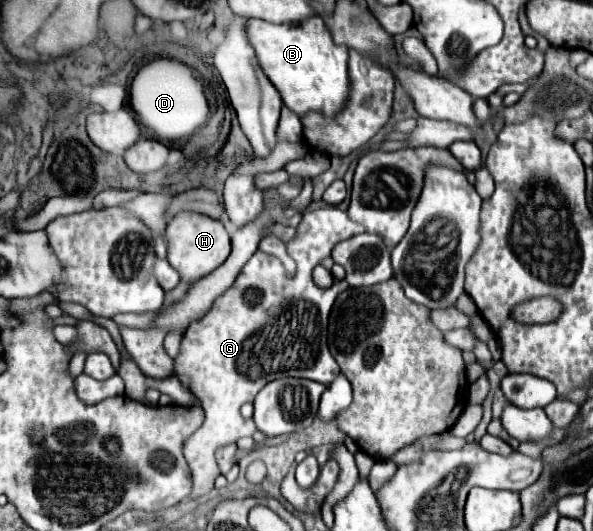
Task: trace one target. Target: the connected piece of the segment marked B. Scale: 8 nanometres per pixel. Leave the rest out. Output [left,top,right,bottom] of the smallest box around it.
[248,18,350,118]

